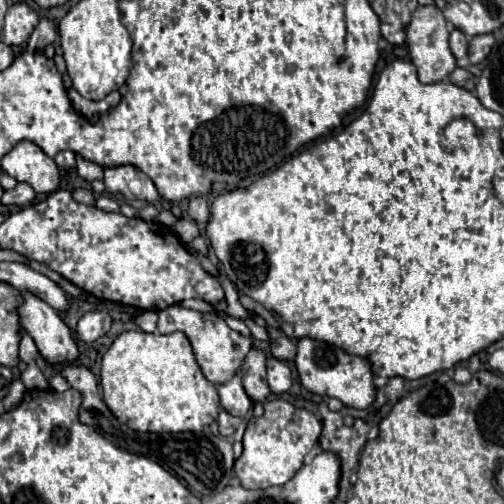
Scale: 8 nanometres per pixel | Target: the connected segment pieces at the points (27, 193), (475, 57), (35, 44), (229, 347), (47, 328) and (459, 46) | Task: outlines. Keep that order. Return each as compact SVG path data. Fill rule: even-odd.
M17 184L13 190L7 190L1 198L3 204L7 206L27 206L35 200L35 190L29 184Z
M477 34L477 36L473 36L471 42L469 42L469 60L471 60L471 64L477 64L477 62L485 60L485 56L489 54L493 42L495 42L493 34Z
M41 20L31 38L29 38L29 52L41 52L47 44L53 44L57 40L57 26L51 20Z
M173 304L173 306L159 312L159 332L161 334L171 334L171 332L177 332L177 330L185 332L185 336L189 338L197 362L199 362L205 378L213 386L221 386L221 384L229 382L235 376L235 372L239 370L239 366L243 364L243 358L247 356L251 346L253 346L251 338L231 330L225 324L225 320L221 320L219 316L189 310L189 308L183 308L181 304Z
M21 292L21 296L23 304L17 308L21 326L31 334L43 358L49 362L75 362L79 356L77 344L57 312L31 292Z
M453 30L449 36L449 46L455 58L463 58L467 54L467 36L461 30Z

